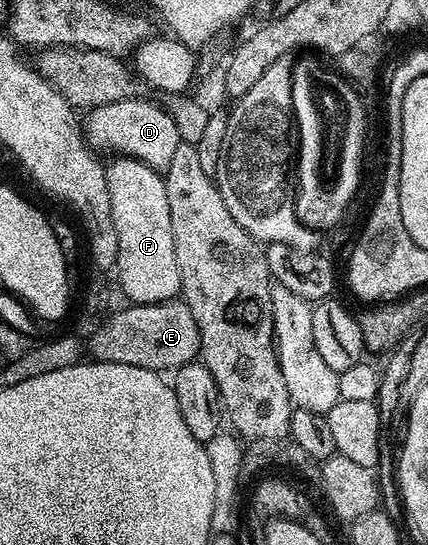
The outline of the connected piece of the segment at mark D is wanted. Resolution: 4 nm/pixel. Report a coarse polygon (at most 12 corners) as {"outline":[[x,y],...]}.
{"outline":[[147,97],[84,119],[95,152],[165,169],[178,144],[169,110]]}

